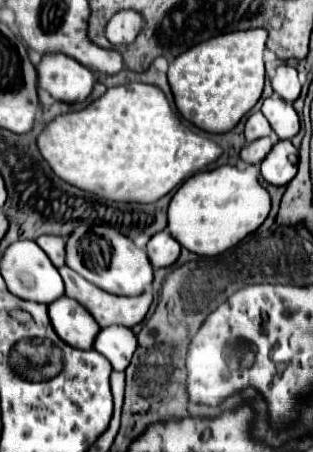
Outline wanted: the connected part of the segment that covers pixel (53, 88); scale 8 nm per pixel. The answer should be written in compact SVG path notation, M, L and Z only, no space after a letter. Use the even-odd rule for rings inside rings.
M52 53L52 57L40 59L36 65L38 87L46 89L56 101L64 103L82 103L92 87L96 77L72 57L64 57L64 53Z

